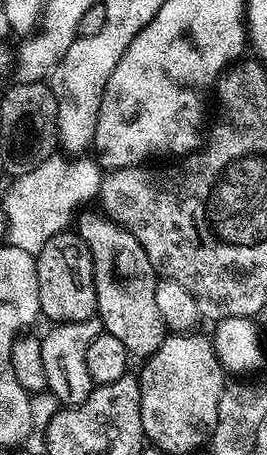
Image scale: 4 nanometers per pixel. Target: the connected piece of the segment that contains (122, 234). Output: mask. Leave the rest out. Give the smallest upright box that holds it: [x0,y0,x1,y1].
[77,212,169,358]

